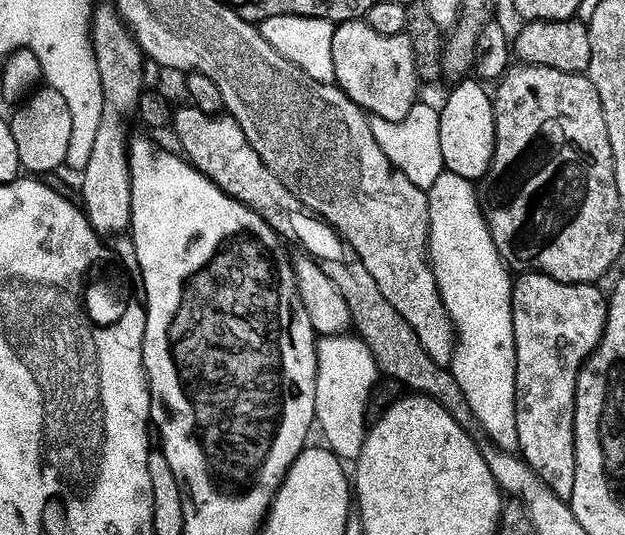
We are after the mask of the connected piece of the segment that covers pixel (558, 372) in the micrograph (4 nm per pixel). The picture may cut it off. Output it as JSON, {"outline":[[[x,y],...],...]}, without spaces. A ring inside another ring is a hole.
{"outline":[[[525,272],[513,283],[513,335],[515,336],[515,432],[517,433],[517,450],[531,469],[542,478],[560,498],[569,499],[571,488],[575,488],[575,408],[577,407],[577,377],[581,372],[585,361],[593,355],[593,349],[599,344],[599,340],[605,331],[607,320],[606,291],[600,285],[592,282],[560,282],[546,274],[534,274]]]}

